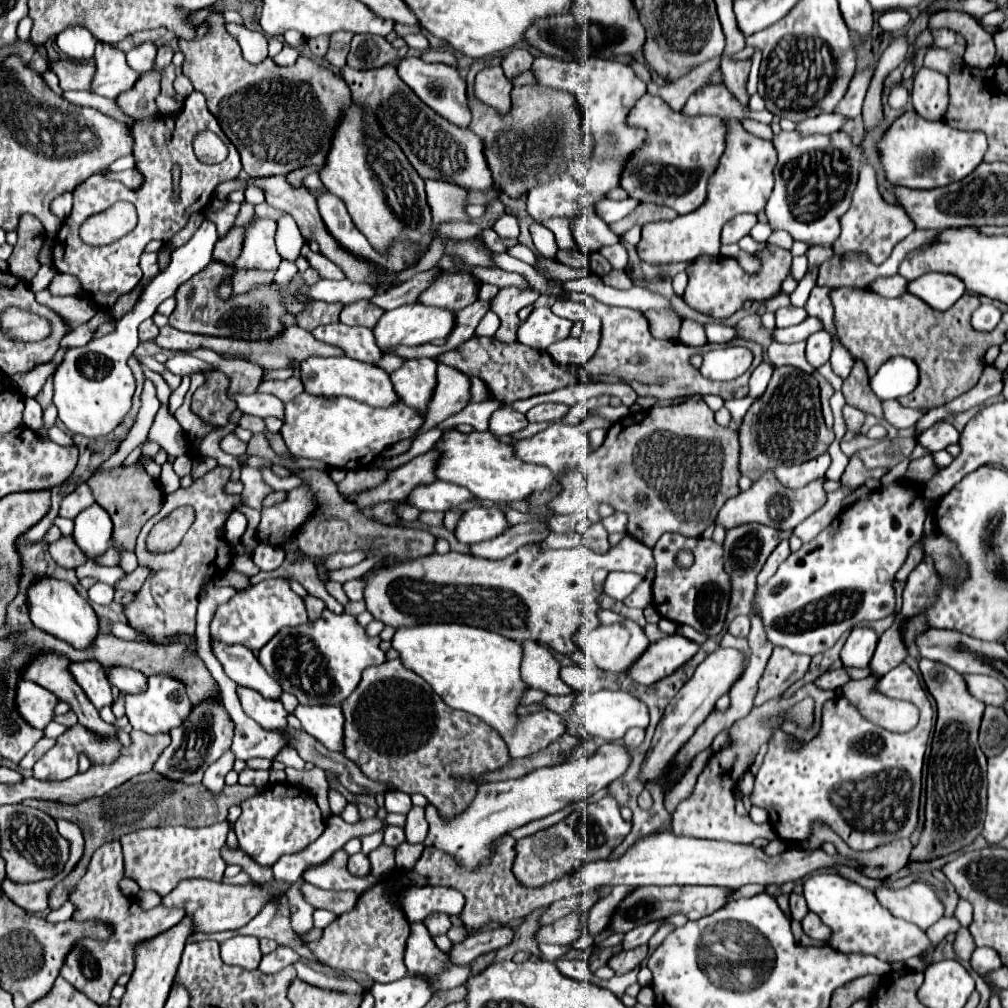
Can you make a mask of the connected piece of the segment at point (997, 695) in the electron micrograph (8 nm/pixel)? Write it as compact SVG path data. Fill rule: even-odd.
M969 674L963 676L969 694L973 694L977 700L981 700L983 704L991 704L991 706L1001 706L1007 700L1007 690L1003 688L1003 684L991 676L977 676L977 674Z

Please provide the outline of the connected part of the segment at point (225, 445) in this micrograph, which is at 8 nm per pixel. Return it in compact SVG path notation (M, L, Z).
M227 434L227 436L221 440L221 450L227 452L227 454L233 454L233 456L241 456L241 454L247 450L247 446L245 446L245 442L241 442L235 434Z

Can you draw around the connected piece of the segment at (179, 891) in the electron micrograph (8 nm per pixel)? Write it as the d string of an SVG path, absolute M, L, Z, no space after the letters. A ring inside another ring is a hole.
M273 878L271 884L249 882L245 886L233 886L225 882L211 882L211 880L183 880L171 894L163 898L163 906L183 906L187 914L195 922L197 932L223 932L223 930L237 930L253 920L263 906L267 906L273 898L283 898L291 884L285 880Z

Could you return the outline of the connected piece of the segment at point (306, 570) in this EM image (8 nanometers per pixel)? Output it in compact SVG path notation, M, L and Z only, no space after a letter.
M285 560L281 568L271 572L260 571L255 576L250 577L250 583L255 585L270 578L284 576L293 576L293 578L297 578L297 580L303 584L303 588L307 590L307 594L311 594L311 596L323 600L325 606L327 606L329 610L333 610L335 614L343 614L343 606L341 606L331 594L327 594L325 584L323 584L323 582L319 580L319 576L317 576L317 568L315 568L309 560L301 560L299 564L291 564L291 562Z

